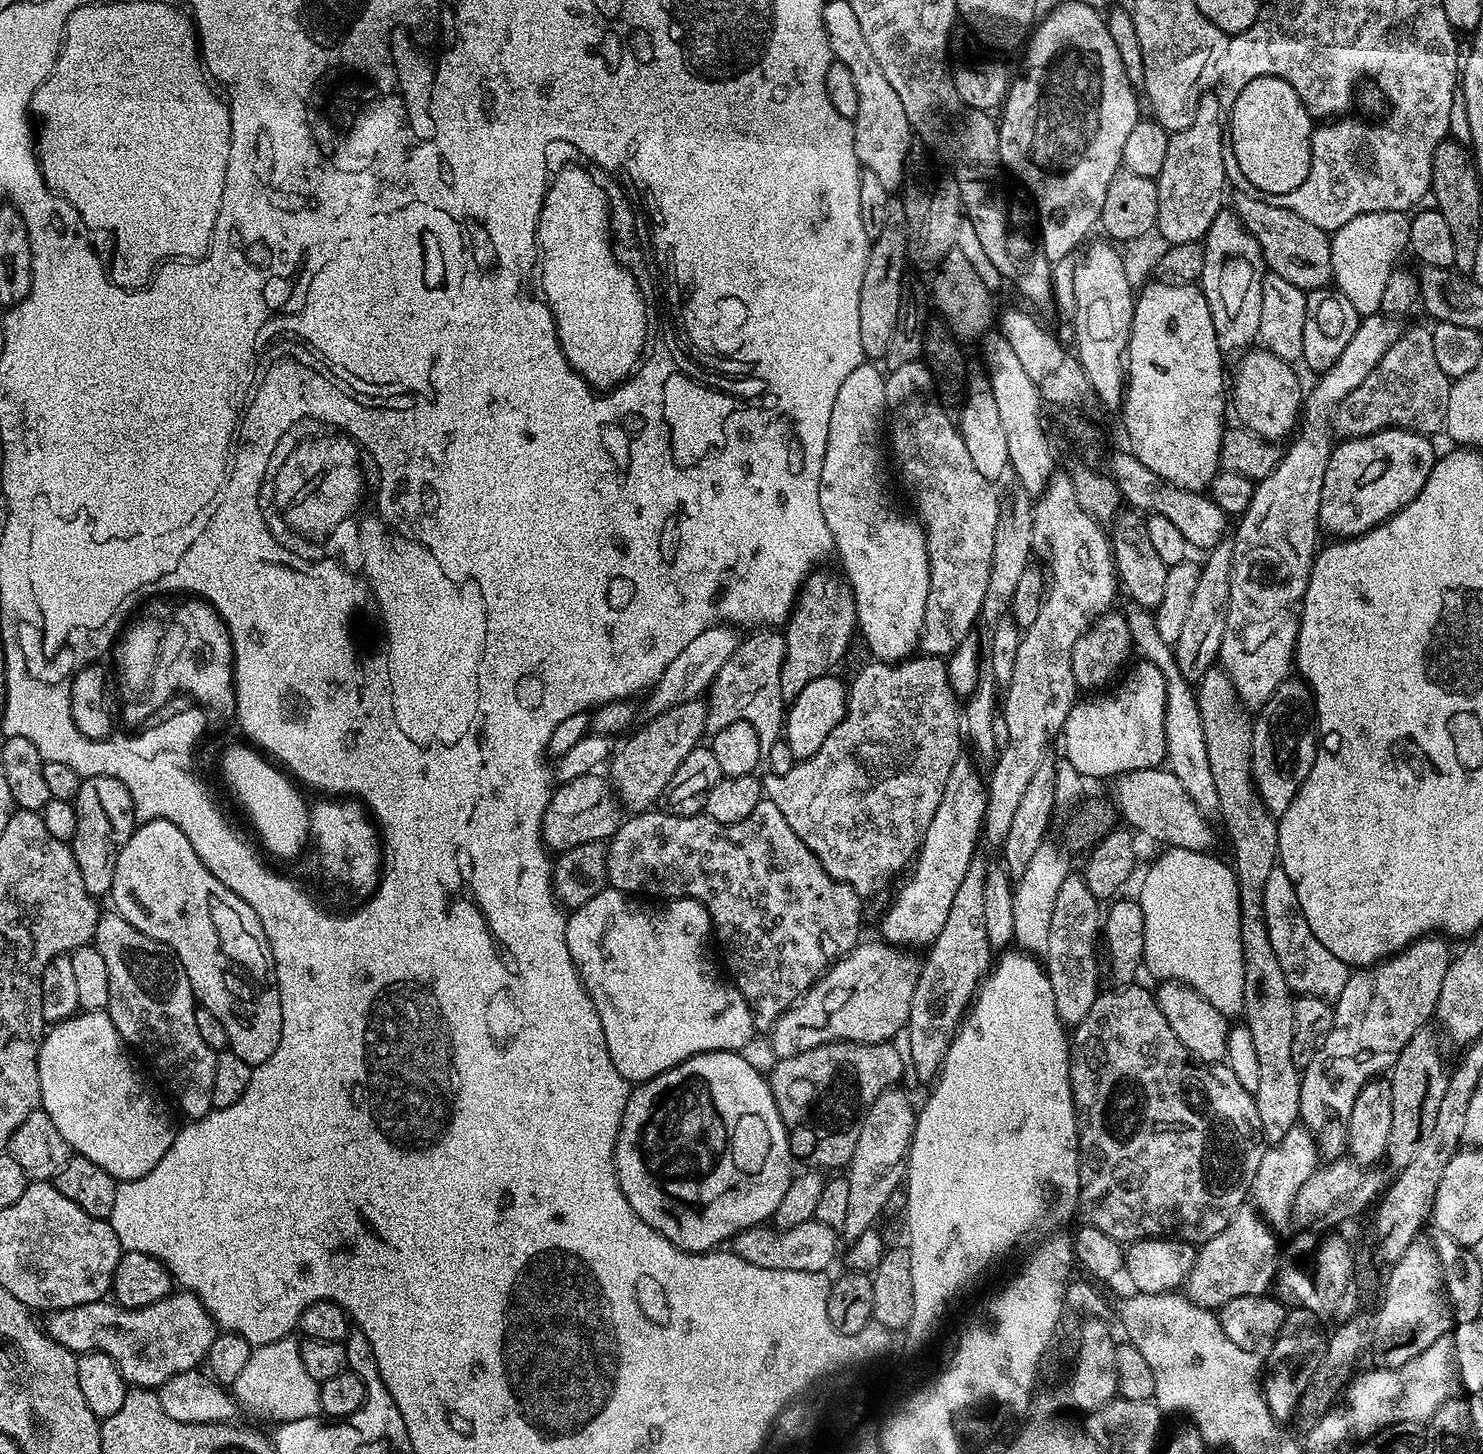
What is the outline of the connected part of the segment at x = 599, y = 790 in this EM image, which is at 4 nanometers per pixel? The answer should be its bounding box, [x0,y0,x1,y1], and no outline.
[540,771,622,854]

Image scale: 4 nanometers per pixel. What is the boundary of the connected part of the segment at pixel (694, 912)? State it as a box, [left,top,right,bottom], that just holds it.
[566,886,754,1085]

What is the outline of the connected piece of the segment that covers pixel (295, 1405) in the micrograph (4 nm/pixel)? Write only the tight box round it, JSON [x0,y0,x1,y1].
[230,1336,321,1423]

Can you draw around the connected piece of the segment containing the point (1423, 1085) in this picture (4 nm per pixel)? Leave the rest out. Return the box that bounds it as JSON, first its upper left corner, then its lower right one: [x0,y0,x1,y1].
[1387,1027,1450,1166]

